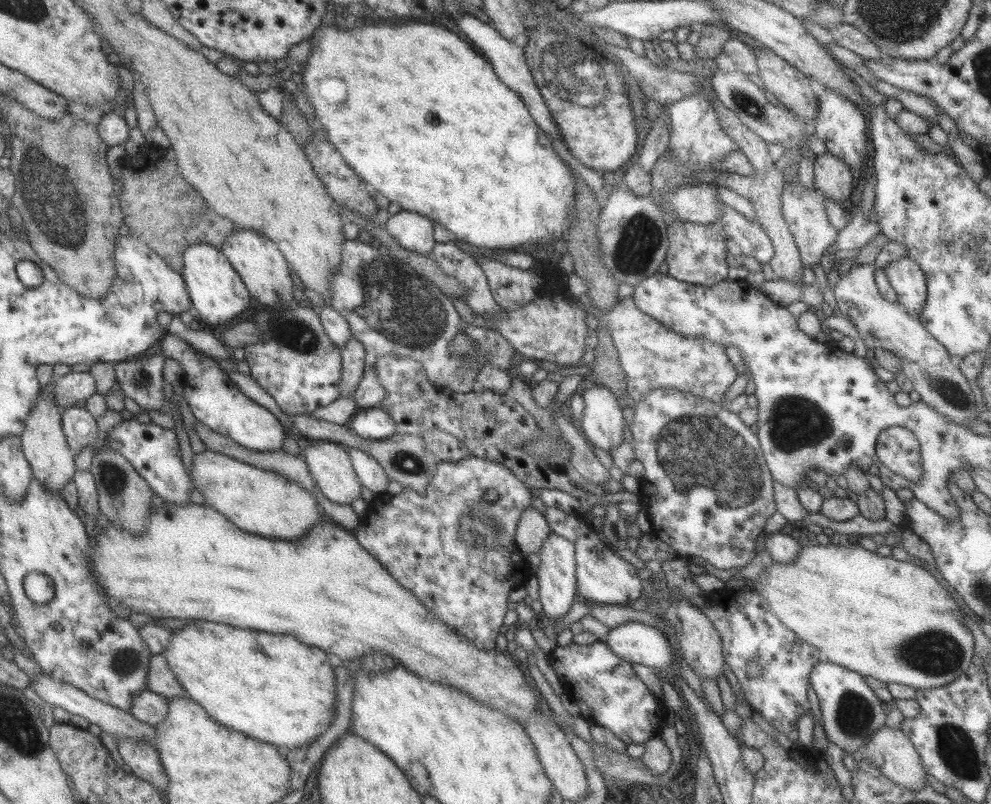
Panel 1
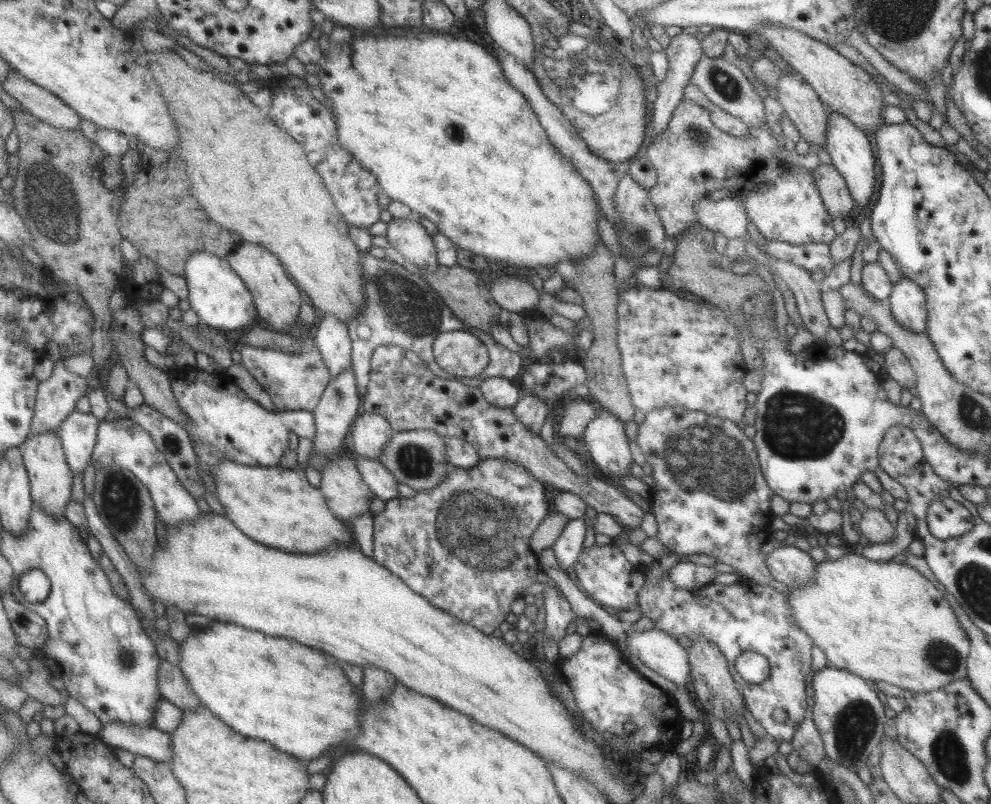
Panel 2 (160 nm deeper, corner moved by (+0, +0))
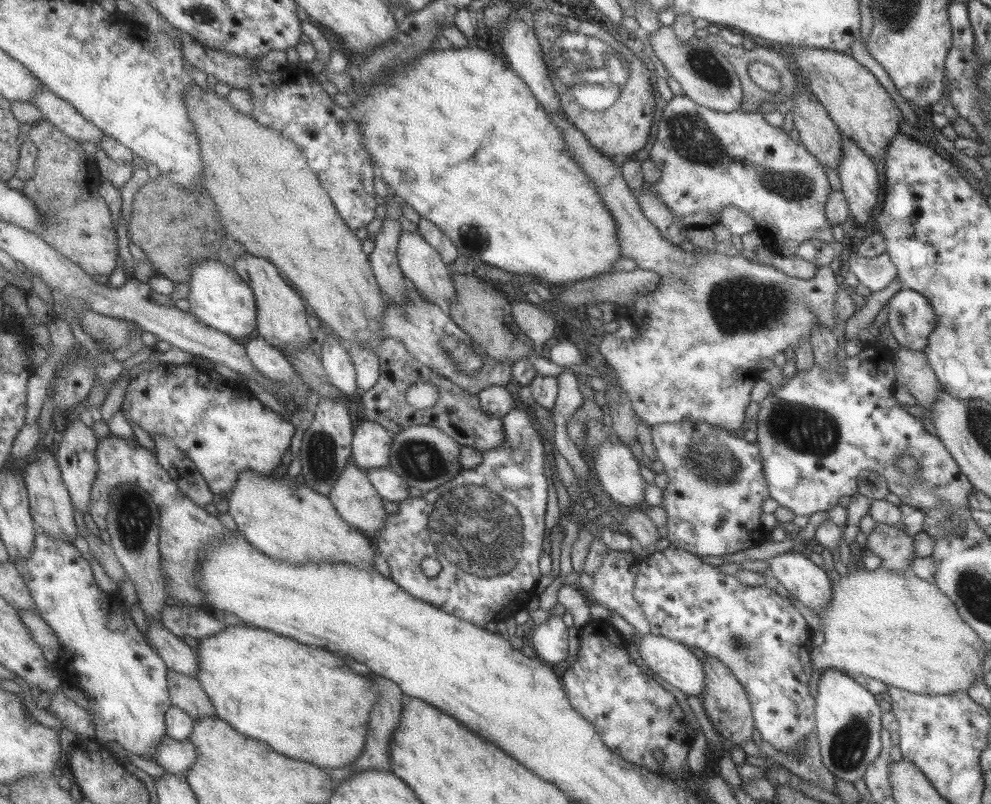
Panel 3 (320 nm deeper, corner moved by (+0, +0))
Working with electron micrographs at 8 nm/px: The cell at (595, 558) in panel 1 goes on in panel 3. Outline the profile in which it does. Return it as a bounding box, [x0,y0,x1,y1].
[588,550,650,636]

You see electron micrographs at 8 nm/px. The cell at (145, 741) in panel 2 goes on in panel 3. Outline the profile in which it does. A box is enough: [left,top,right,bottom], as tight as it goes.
[150,736,198,776]

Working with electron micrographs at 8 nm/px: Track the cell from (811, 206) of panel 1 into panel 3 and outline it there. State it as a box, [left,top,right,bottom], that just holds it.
[648,95,834,256]

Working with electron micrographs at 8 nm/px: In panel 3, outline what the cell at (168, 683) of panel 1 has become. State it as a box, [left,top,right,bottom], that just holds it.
[167,670,216,720]

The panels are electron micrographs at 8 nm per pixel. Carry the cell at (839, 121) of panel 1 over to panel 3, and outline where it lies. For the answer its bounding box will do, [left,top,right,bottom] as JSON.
[836,138,879,226]

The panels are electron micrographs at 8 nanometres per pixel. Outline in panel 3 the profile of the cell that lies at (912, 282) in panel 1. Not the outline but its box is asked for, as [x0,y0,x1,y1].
[886,288,936,352]

